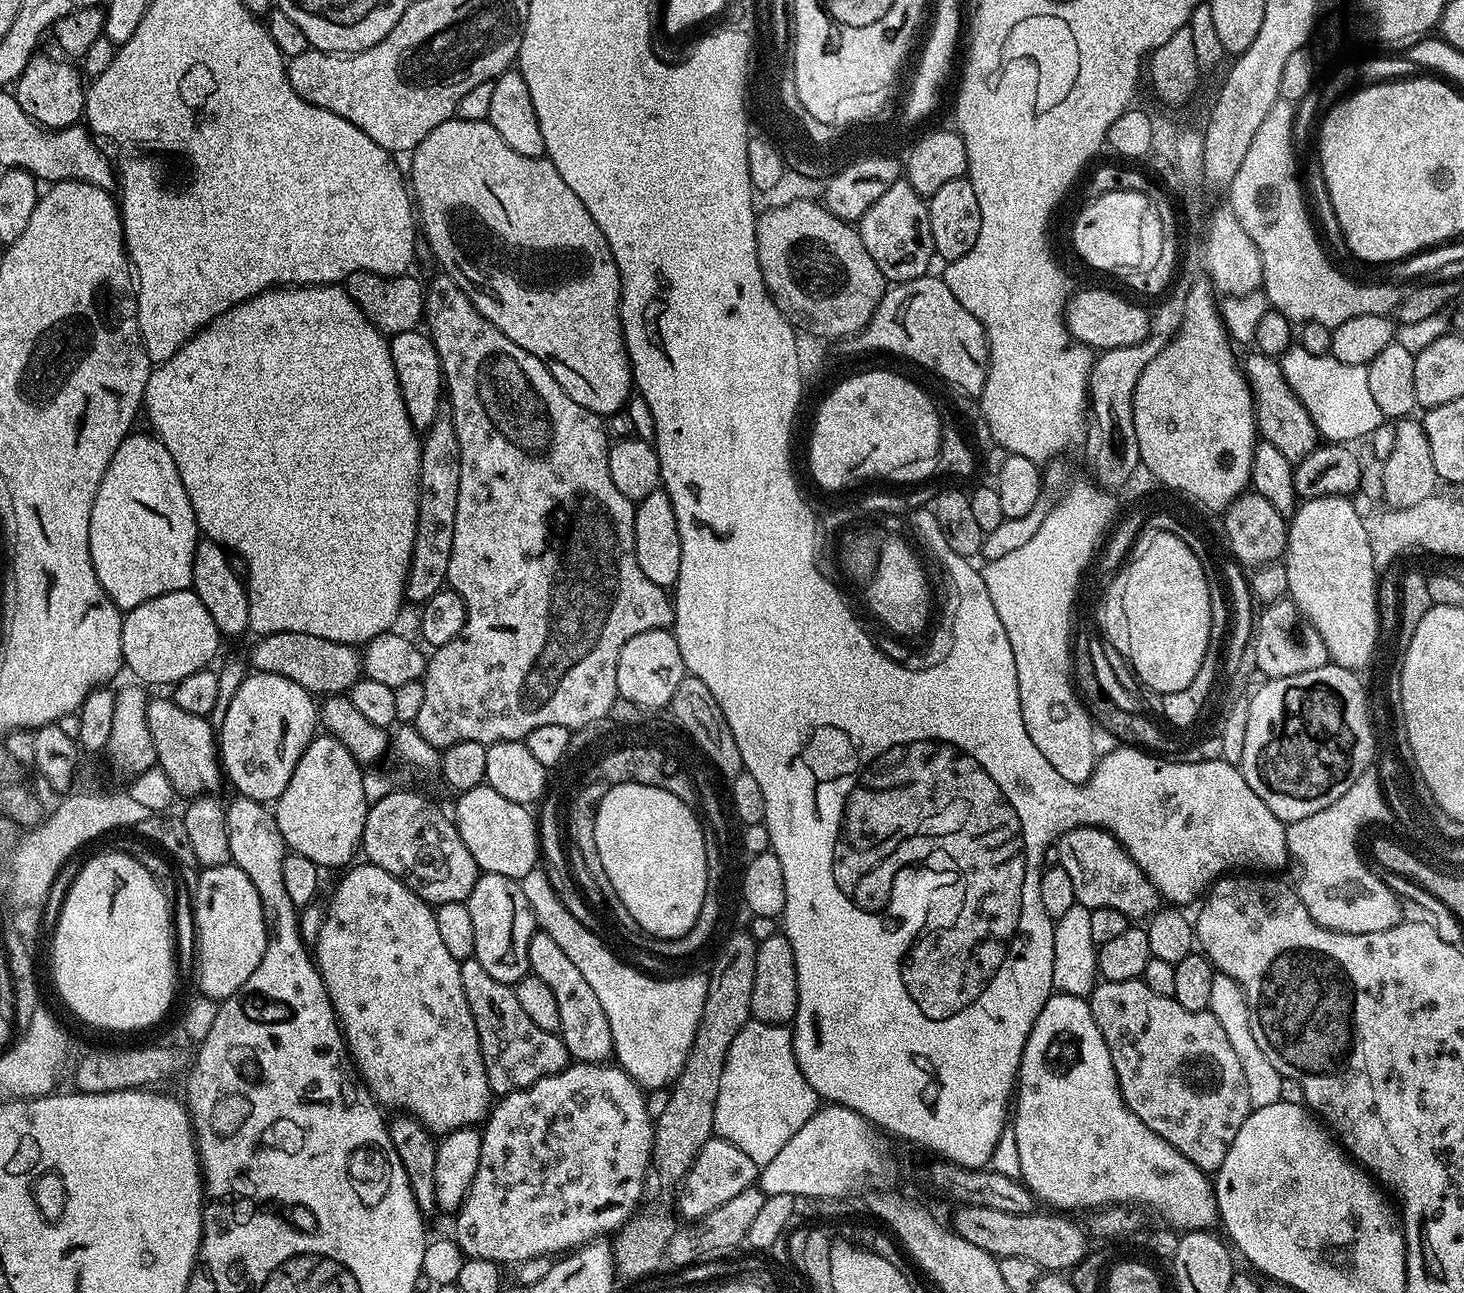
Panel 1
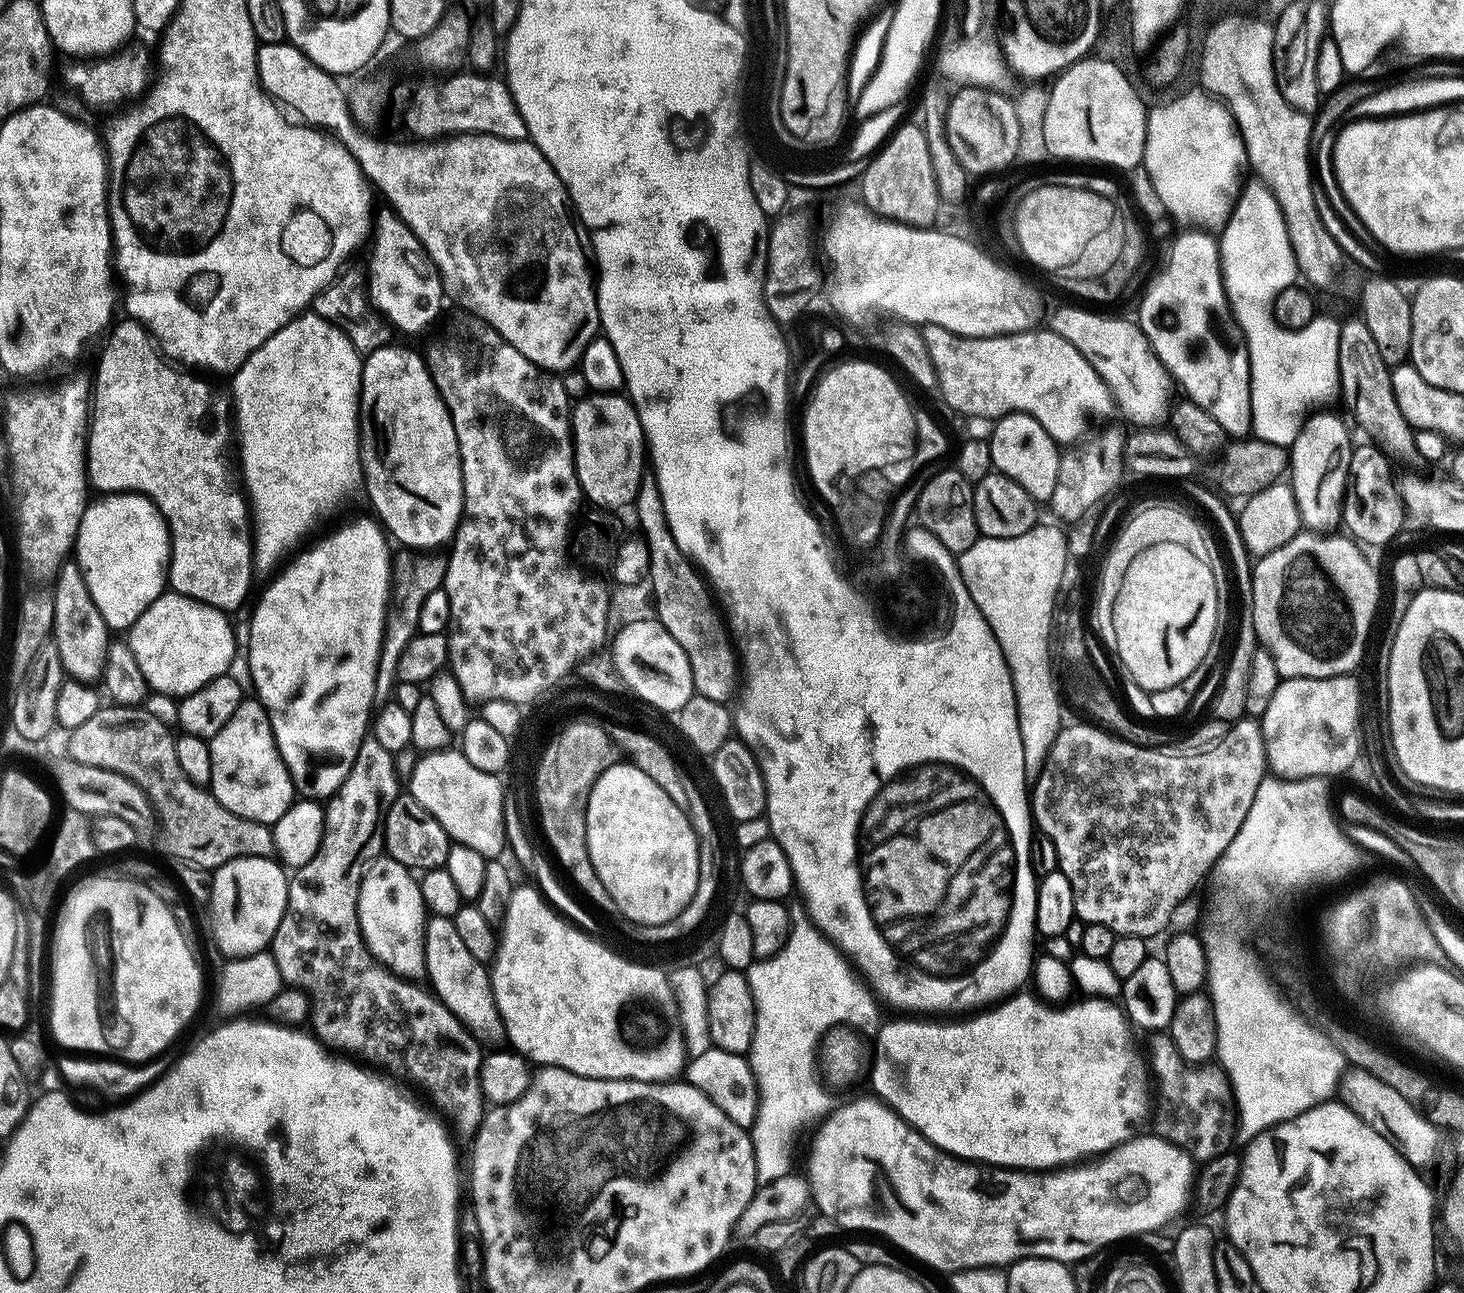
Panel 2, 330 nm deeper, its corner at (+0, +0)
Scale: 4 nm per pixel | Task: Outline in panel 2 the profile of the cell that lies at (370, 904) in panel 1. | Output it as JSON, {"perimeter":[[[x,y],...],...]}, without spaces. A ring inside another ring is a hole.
{"perimeter":[[[387,854],[372,861],[358,890],[358,922],[368,948],[393,972],[405,978],[425,975],[426,909],[417,877],[405,864]]]}

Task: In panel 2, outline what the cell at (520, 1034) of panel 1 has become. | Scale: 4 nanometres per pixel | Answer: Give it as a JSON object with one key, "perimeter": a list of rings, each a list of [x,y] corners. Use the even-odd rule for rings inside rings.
{"perimeter":[[[427,917],[424,925],[424,970],[431,991],[462,1024],[476,1024],[492,1036],[499,1037],[503,1033],[504,1023],[500,1020],[500,1011],[494,1002],[489,971],[481,961],[474,958],[474,954],[470,954],[470,950],[466,950],[462,938],[458,938],[458,930],[454,930],[452,917]]]}

